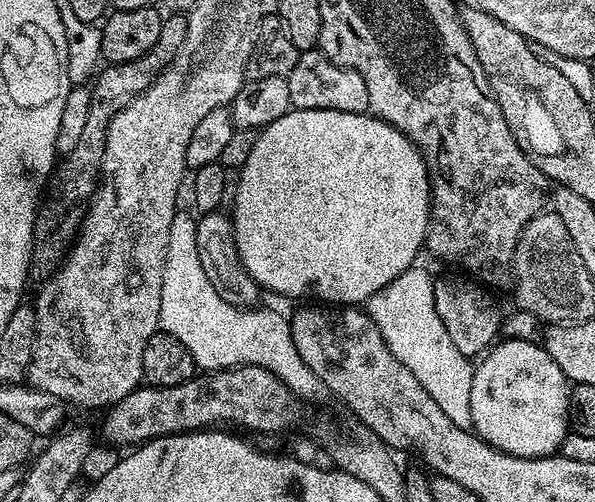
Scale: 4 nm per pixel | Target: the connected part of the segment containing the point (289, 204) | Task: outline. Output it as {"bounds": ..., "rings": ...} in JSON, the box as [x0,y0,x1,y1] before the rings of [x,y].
{"bounds":[233,109,431,304],"rings":[[[292,109],[276,122],[258,131],[251,149],[249,160],[241,168],[243,179],[235,190],[235,214],[233,213],[235,243],[243,260],[243,267],[251,274],[253,281],[265,284],[271,290],[284,290],[291,298],[311,298],[316,294],[323,304],[363,304],[381,288],[385,288],[401,272],[416,265],[419,249],[424,249],[427,241],[427,223],[431,217],[431,179],[427,161],[411,139],[368,112],[366,114],[346,114],[340,110],[297,110]]]}

